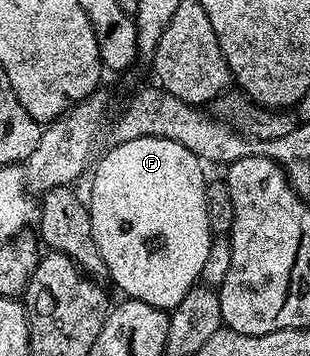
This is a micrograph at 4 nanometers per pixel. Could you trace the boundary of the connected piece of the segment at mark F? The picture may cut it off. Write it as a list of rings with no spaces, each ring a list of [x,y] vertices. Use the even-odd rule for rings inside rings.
[[[143,136],[139,140],[127,140],[126,142],[121,142],[118,146],[109,146],[96,159],[95,165],[91,170],[93,187],[89,190],[89,198],[87,196],[91,232],[94,233],[95,244],[98,245],[98,251],[106,262],[108,277],[113,277],[113,282],[122,290],[122,295],[137,298],[139,301],[151,304],[160,310],[172,312],[179,304],[179,300],[183,300],[183,296],[187,296],[187,292],[193,286],[198,285],[211,241],[209,225],[207,224],[207,204],[205,203],[207,177],[205,178],[205,174],[201,169],[203,169],[201,159],[196,158],[187,148],[183,148],[183,144],[175,144],[175,140],[167,140],[159,136]]]

